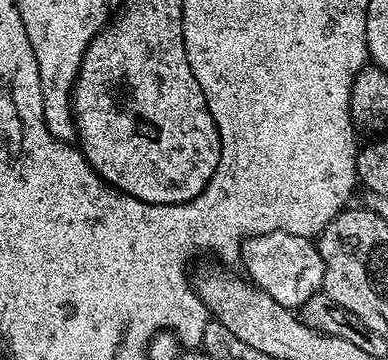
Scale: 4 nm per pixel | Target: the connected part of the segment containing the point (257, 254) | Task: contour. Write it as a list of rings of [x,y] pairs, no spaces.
[[[277,229],[264,235],[247,237],[242,243],[240,265],[246,268],[245,276],[253,281],[257,289],[272,295],[276,303],[295,311],[301,310],[312,295],[322,292],[324,259],[317,244],[301,233],[285,233],[283,229]]]

